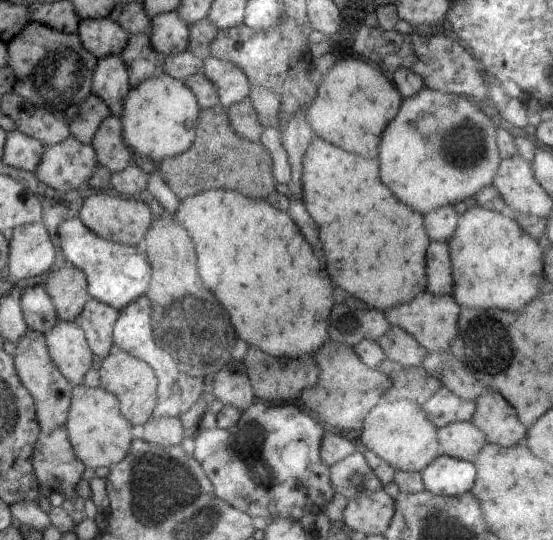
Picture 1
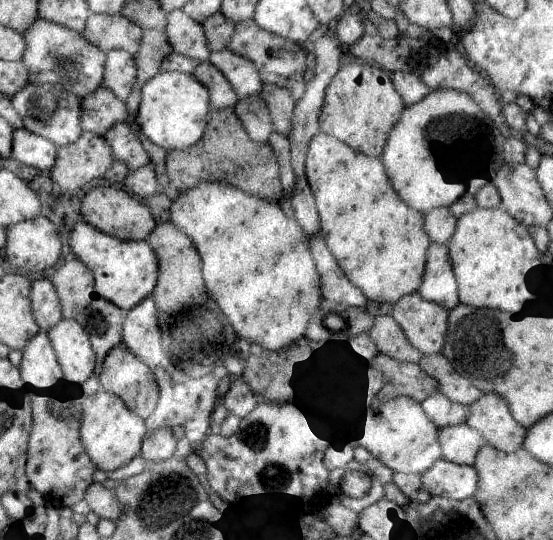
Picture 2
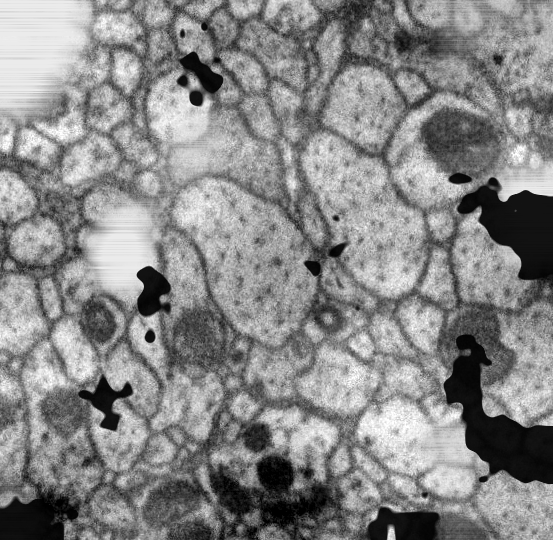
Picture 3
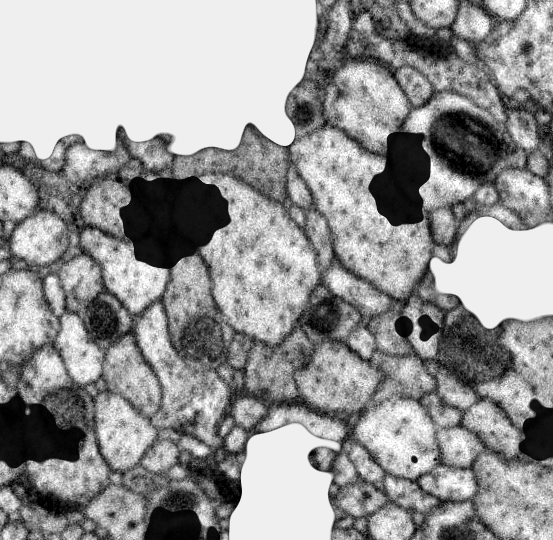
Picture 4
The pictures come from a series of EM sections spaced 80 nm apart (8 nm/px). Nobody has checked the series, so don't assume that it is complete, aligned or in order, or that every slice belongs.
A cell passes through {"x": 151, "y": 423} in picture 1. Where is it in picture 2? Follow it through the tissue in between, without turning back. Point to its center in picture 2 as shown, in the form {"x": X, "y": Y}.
{"x": 159, "y": 444}

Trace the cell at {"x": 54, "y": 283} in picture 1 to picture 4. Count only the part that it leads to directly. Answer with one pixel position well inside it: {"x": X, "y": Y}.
{"x": 82, "y": 277}

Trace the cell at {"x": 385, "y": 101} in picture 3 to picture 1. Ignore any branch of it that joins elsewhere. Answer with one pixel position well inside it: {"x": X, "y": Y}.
{"x": 356, "y": 102}

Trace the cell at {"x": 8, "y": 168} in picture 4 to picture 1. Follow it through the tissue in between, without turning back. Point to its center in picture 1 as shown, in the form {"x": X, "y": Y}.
{"x": 7, "y": 205}

